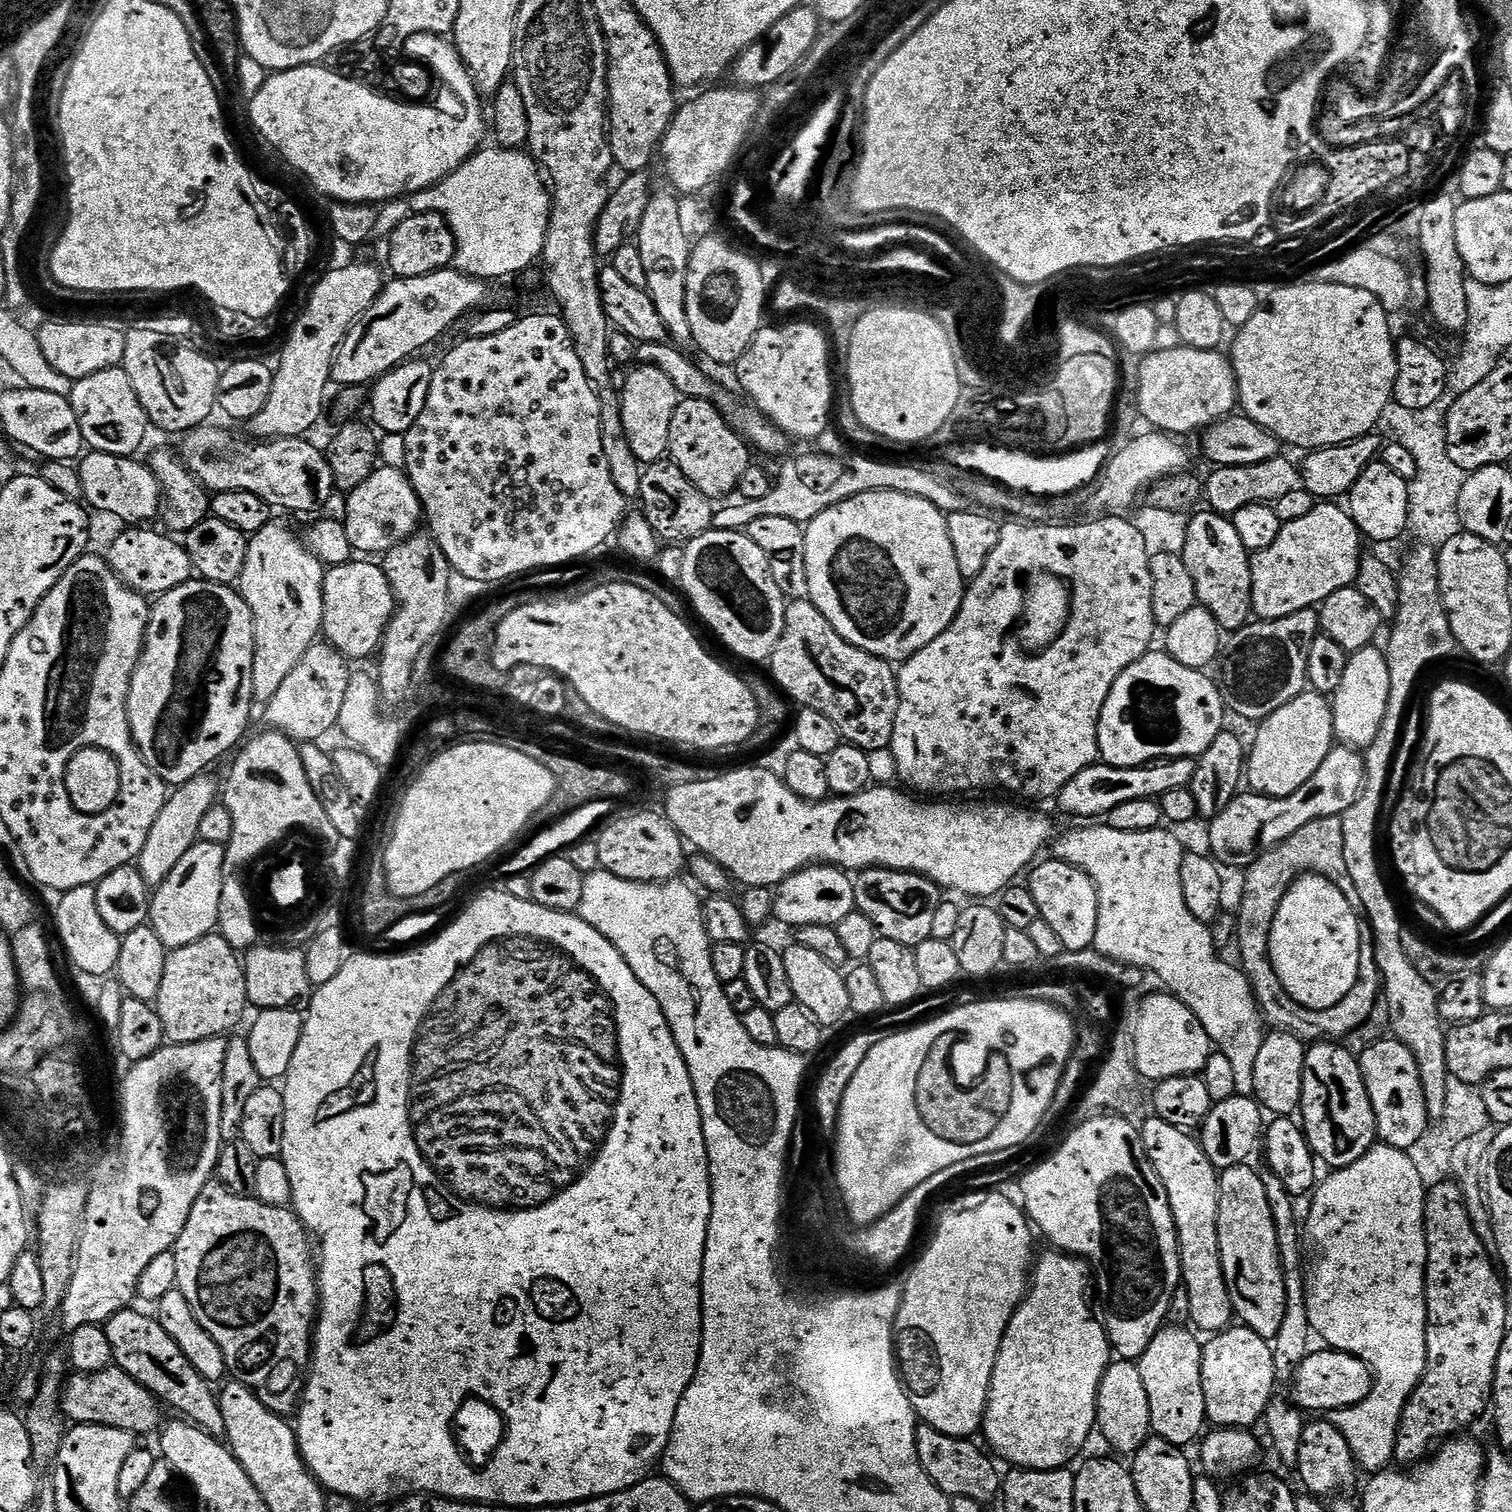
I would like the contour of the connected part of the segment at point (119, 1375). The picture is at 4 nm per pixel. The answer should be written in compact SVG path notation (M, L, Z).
M115 1366L103 1368L100 1372L69 1375L64 1385L62 1412L73 1425L114 1426L118 1430L131 1432L137 1438L143 1438L147 1432L156 1434L161 1431L160 1408L161 1401L157 1400L153 1392L146 1390L137 1380L130 1378L130 1374Z

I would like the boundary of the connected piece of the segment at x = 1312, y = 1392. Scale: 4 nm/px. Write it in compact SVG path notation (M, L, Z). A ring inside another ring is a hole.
M1309 1351L1302 1366L1298 1366L1290 1385L1292 1400L1297 1404L1293 1405L1305 1413L1312 1412L1308 1414L1340 1412L1343 1408L1349 1408L1365 1400L1372 1389L1372 1369L1366 1362L1345 1352L1323 1351Z

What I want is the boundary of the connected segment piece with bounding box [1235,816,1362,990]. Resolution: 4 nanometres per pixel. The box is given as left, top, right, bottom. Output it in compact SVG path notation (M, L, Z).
M1341 817L1318 818L1310 822L1310 826L1302 826L1298 834L1286 838L1267 852L1261 852L1243 873L1244 892L1242 891L1240 907L1235 913L1236 944L1240 947L1239 967L1243 968L1252 988L1280 988L1280 979L1268 953L1272 919L1276 917L1276 911L1286 890L1301 874L1325 876L1330 883L1338 886L1338 890L1342 890L1342 894L1346 894L1346 902L1354 906L1360 905L1362 897L1354 887L1354 878L1350 878L1350 870L1346 870L1344 821Z

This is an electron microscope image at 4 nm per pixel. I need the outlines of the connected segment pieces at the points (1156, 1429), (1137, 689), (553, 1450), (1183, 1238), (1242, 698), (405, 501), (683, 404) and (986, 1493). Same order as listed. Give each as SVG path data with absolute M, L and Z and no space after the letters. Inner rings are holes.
M1184 1326L1161 1327L1160 1333L1153 1338L1150 1346L1146 1346L1138 1361L1142 1382L1150 1398L1152 1432L1159 1439L1177 1446L1188 1446L1191 1440L1199 1441L1208 1418L1206 1394L1202 1390L1204 1349L1201 1341L1196 1341L1197 1333L1188 1330Z
M1149 650L1145 656L1138 658L1138 662L1134 662L1122 673L1118 678L1118 682L1114 682L1114 686L1106 698L1106 706L1102 706L1102 714L1100 715L1100 721L1098 722L1100 760L1115 768L1138 768L1145 764L1159 762L1165 758L1198 758L1206 749L1208 749L1210 742L1214 742L1214 738L1218 738L1218 734L1225 731L1224 708L1226 712L1226 700L1224 704L1223 698L1220 697L1221 689L1218 687L1218 684L1218 689L1216 689L1215 682L1208 677L1208 674L1201 671L1201 669L1182 666L1182 662L1178 662L1173 656L1168 655L1167 651L1156 651L1157 650Z
M496 886L496 888L492 888L492 889L490 889L490 890L489 890L489 892L484 892L484 893L482 893L482 894L481 894L481 896L476 896L476 897L474 897L474 898L473 898L473 900L472 900L472 901L470 901L470 902L469 902L469 904L468 904L468 905L466 905L466 906L465 906L465 908L464 908L464 913L462 913L462 914L461 914L461 916L460 916L460 917L458 917L458 918L457 918L457 920L456 920L456 921L454 921L454 922L453 922L453 924L451 924L451 922L448 922L448 923L445 923L445 924L444 924L444 925L443 925L443 927L441 927L441 928L440 928L440 929L439 929L439 931L437 931L437 932L436 932L436 933L435 933L435 935L433 935L433 936L432 936L432 937L431 937L431 939L429 939L429 940L428 940L428 941L427 941L427 942L424 942L424 943L421 943L421 944L420 944L420 945L419 945L419 946L412 946L412 947L409 947L409 948L408 948L408 949L407 949L407 950L400 950L400 951L397 951L397 952L400 952L400 953L398 953L398 954L397 954L397 956L355 956L355 954L352 954L352 955L349 955L349 956L348 956L348 957L347 957L347 959L345 959L345 962L344 962L344 965L343 965L343 966L342 966L342 970L338 970L338 975L336 975L336 976L335 976L335 977L334 977L334 979L333 979L333 980L332 980L332 981L330 981L330 982L326 982L326 983L325 983L325 984L323 984L323 985L322 985L322 987L321 987L321 988L317 988L317 989L315 989L315 991L313 991L313 993L312 993L312 999L311 999L311 1000L309 1000L309 1001L308 1001L308 1003L307 1003L307 1005L306 1005L306 1015L305 1015L305 1018L304 1018L304 1029L303 1029L303 1030L302 1030L302 1038L298 1038L298 1050L294 1050L294 1058L293 1058L293 1059L292 1059L292 1060L291 1060L291 1062L290 1062L290 1070L289 1070L289 1071L288 1071L288 1074L287 1074L287 1076L285 1076L285 1077L284 1077L284 1079L283 1079L283 1081L282 1081L282 1091L283 1091L283 1093L284 1093L284 1101L285 1101L285 1102L286 1102L286 1134L285 1134L285 1135L284 1135L284 1137L283 1137L283 1138L282 1138L282 1150L281 1150L281 1151L280 1151L280 1154L279 1154L279 1159L281 1159L281 1160L283 1160L283 1161L284 1161L284 1165L285 1165L285 1166L286 1166L286 1174L290 1174L290 1188L291 1188L291 1190L292 1190L292 1202L291 1202L291 1207L292 1207L292 1208L293 1208L293 1209L294 1209L294 1211L295 1211L295 1213L296 1213L296 1215L297 1215L297 1216L299 1216L299 1217L300 1217L300 1220L301 1220L301 1221L302 1221L302 1223L303 1223L303 1224L304 1224L304 1226L305 1226L305 1229L307 1229L307 1231L308 1231L308 1232L309 1232L309 1233L311 1233L311 1235L312 1235L312 1236L313 1236L313 1237L315 1237L315 1239L316 1239L316 1236L317 1236L317 1238L318 1238L318 1239L320 1239L320 1252L319 1252L319 1248L318 1248L318 1292L319 1292L319 1295L320 1295L320 1297L319 1297L319 1300L318 1300L318 1319L317 1319L317 1321L316 1321L316 1323L315 1323L315 1325L314 1325L314 1339L313 1339L313 1340L312 1340L312 1341L311 1341L311 1344L310 1344L310 1371L309 1371L309 1372L308 1372L308 1373L307 1373L307 1376L306 1376L306 1383L305 1383L305 1385L304 1385L304 1394L303 1394L303 1397L302 1397L302 1399L301 1399L301 1402L300 1402L300 1406L299 1406L299 1409L298 1409L298 1411L297 1411L297 1412L296 1412L296 1413L295 1413L295 1416L294 1416L294 1427L295 1427L295 1429L296 1429L296 1444L297 1444L297 1446L299 1446L299 1448L300 1448L300 1457L301 1457L301 1458L303 1458L303 1459L304 1459L304 1464L305 1464L305 1465L306 1465L306 1467L308 1467L308 1469L309 1469L309 1470L311 1470L311 1471L312 1471L312 1475L313 1475L313 1476L315 1476L315 1477L316 1477L316 1480L317 1480L317 1482L318 1482L318 1483L320 1483L320 1487L321 1487L321 1488L323 1488L323 1489L325 1489L325 1490L327 1490L327 1491L328 1491L328 1492L329 1492L329 1493L333 1493L333 1492L337 1492L337 1493L338 1493L338 1494L342 1494L342 1495L343 1495L343 1496L349 1496L349 1498L351 1498L351 1500L355 1500L355 1501L356 1501L356 1503L357 1503L357 1505L360 1505L360 1506L364 1506L364 1504L388 1504L388 1503L390 1503L390 1504L389 1504L389 1505L391 1505L391 1504L392 1504L392 1503L393 1503L393 1502L399 1502L399 1501L401 1501L401 1500L403 1500L403 1499L405 1499L405 1498L407 1498L407 1497L409 1497L409 1496L411 1496L411 1495L413 1495L413 1494L423 1494L423 1495L425 1495L425 1496L439 1496L439 1497L444 1497L444 1498L447 1498L447 1499L449 1499L449 1500L455 1500L455 1501L457 1501L457 1502L479 1502L479 1503L482 1503L482 1504L490 1504L490 1505L493 1505L493 1506L499 1506L499 1504L505 1504L505 1506L506 1506L506 1507L508 1507L508 1508L548 1508L548 1510L552 1510L552 1509L555 1509L555 1507L556 1507L556 1505L557 1505L557 1504L580 1504L580 1503L582 1503L582 1502L583 1502L583 1500L595 1500L595 1499L597 1499L597 1498L599 1498L599 1497L602 1497L602 1496L613 1496L613 1494L615 1494L615 1493L616 1493L616 1492L621 1492L621 1491L622 1491L622 1490L626 1490L626 1489L627 1489L627 1488L633 1488L633 1486L635 1486L635 1484L640 1484L640 1483L642 1483L642 1481L644 1481L644 1480L647 1480L647 1479L649 1479L649 1476L650 1476L650 1473L651 1473L651 1472L648 1472L648 1471L650 1471L650 1470L651 1470L651 1468L652 1468L652 1463L654 1463L654 1462L655 1462L655 1460L656 1460L656 1463L657 1463L657 1461L659 1461L659 1460L660 1460L660 1459L661 1459L661 1457L663 1457L663 1454L664 1454L664 1451L665 1451L665 1450L666 1450L666 1446L667 1446L667 1445L668 1445L668 1439L669 1439L669 1438L670 1438L670 1434L671 1434L671 1433L672 1433L672 1427L673 1427L673 1426L674 1426L674 1418L675 1418L675 1417L676 1417L676 1415L677 1415L677 1414L678 1414L678 1402L682 1402L682 1394L686 1394L686 1390L687 1390L687 1389L688 1389L688 1387L689 1387L689 1386L690 1386L690 1382L691 1382L691 1381L692 1381L692 1379L693 1379L693 1378L694 1378L694 1374L695 1374L695 1373L696 1373L696 1367L697 1367L697 1366L698 1366L698 1362L699 1362L699 1361L700 1361L700 1347L701 1347L701 1346L702 1346L702 1298L701 1298L701 1297L700 1297L700 1283L701 1283L701 1282L702 1282L702 1262L703 1262L703 1261L704 1261L704 1255L705 1255L705 1254L706 1254L706 1234L707 1234L707 1233L708 1233L708 1231L709 1231L709 1230L710 1230L710 1214L711 1214L711 1213L712 1213L712 1175L711 1175L711 1174L710 1174L710 1170L709 1170L709 1169L708 1169L708 1151L707 1151L707 1150L706 1150L706 1138L705 1138L705 1137L704 1137L704 1127L703 1127L703 1126L702 1126L702 1114L701 1114L701 1113L700 1113L700 1107L699 1107L699 1106L698 1106L698 1098L697 1098L697 1097L696 1097L696 1095L695 1095L695 1094L694 1094L694 1082L693 1082L693 1081L692 1081L692 1079L691 1079L691 1078L690 1078L690 1070L689 1070L689 1069L688 1069L688 1067L687 1067L687 1066L686 1066L686 1062L685 1062L685 1061L684 1061L684 1059L683 1059L683 1058L682 1058L682 1050L678 1050L678 1042L674 1042L674 1034L673 1034L673 1033L672 1033L672 1031L671 1031L671 1030L670 1030L670 1026L669 1026L669 1025L668 1025L668 1023L667 1023L667 1022L666 1022L666 1014L665 1014L665 1013L664 1013L664 1011L663 1011L663 1010L662 1010L662 1006L658 1006L658 998L654 998L654 994L650 994L650 990L646 990L646 986L642 986L642 982L638 982L638 978L637 978L637 977L636 977L636 975L635 975L635 974L634 974L634 970L630 970L630 966L629 966L629 965L628 965L628 963L627 963L627 962L626 962L626 958L622 958L622 954L618 954L618 950L617 950L617 949L616 949L616 947L614 947L614 946L613 946L613 945L612 945L612 944L611 944L611 942L609 942L609 941L608 941L608 940L607 940L607 939L606 939L606 937L605 937L605 936L603 936L603 935L602 935L602 934L598 934L598 930L594 930L594 926L590 926L590 922L586 922L586 921L585 921L585 920L584 920L584 919L582 919L582 917L580 917L580 915L579 915L579 914L577 914L577 913L576 913L576 912L559 912L559 911L558 911L558 910L550 910L550 909L549 909L549 908L547 908L547 907L546 907L546 906L538 906L538 905L537 905L537 904L536 904L536 903L534 903L534 901L533 901L533 900L531 900L531 899L530 899L530 898L529 898L529 899L526 899L526 900L523 900L523 899L522 899L522 898L514 898L514 894L510 894L510 893L509 893L509 892L505 892L505 891L504 891L504 889L503 889L503 887L500 887L500 886ZM534 936L544 936L544 940L556 940L556 944L560 944L560 948L568 948L568 952L572 952L572 956L576 956L576 960L580 960L580 964L582 964L582 984L544 984L544 976L542 976L542 974L544 974L544 972L540 972L540 970L542 970L542 966L544 966L544 964L546 964L546 962L536 962L536 966L532 966L532 964L534 964L534 962L528 962L528 958L526 958L526 952L528 952L528 946L530 946L530 944L528 944L528 942L530 942L530 940L532 940L532 938L534 938ZM510 966L512 966L512 968L516 968L516 972L512 972L512 974L508 974L508 970L506 970L506 968L510 968ZM591 1176L593 1176L593 1178L592 1178L592 1186L588 1186L588 1187L586 1187L586 1188L584 1188L584 1189L582 1189L582 1190L581 1190L581 1192L580 1192L580 1195L578 1195L578 1194L576 1194L576 1195L574 1195L574 1194L572 1194L572 1193L571 1193L571 1192L576 1192L576 1191L578 1191L578 1190L579 1190L579 1188L580 1188L580 1187L582 1187L582 1186L583 1186L583 1184L584 1184L584 1183L586 1183L586 1182L587 1182L587 1180L588 1180L588 1179L590 1179L590 1178L591 1178Z
M1151 1118L1140 1128L1146 1154L1166 1186L1170 1210L1174 1214L1180 1243L1182 1288L1190 1298L1190 1321L1201 1333L1223 1332L1233 1323L1230 1290L1222 1270L1222 1254L1218 1242L1218 1202L1220 1172L1210 1162L1199 1139L1178 1126L1159 1118Z
M1307 608L1286 618L1249 622L1231 633L1218 660L1218 669L1224 675L1223 687L1233 688L1231 711L1233 708L1244 720L1259 722L1304 693L1309 687L1310 646L1321 632L1319 611Z
M377 467L360 486L347 493L348 505L344 508L342 523L346 534L349 536L351 547L357 553L377 552L377 554L383 554L389 552L394 546L406 542L410 537L417 535L419 528L416 527L420 524L420 516L422 520L422 505L414 486L408 481L408 473L399 467L396 468Z
M681 399L674 410L674 418L670 418L668 452L672 463L709 498L728 496L731 492L733 495L740 487L742 474L754 463L748 440L705 400Z
M923 1422L917 1423L916 1449L920 1465L924 1467L926 1474L949 1498L954 1496L974 1498L981 1506L988 1506L995 1496L997 1499L1001 1495L1002 1472L992 1465L993 1457L983 1447L980 1449L978 1445L972 1443L976 1442L963 1436L942 1434L934 1430L934 1426Z

